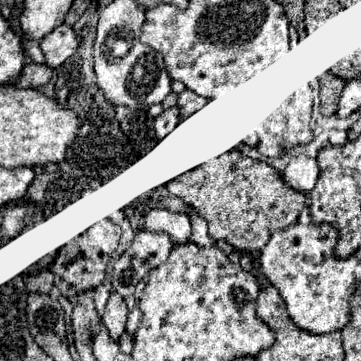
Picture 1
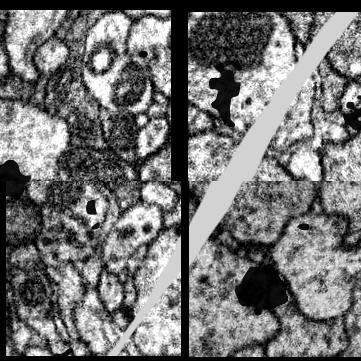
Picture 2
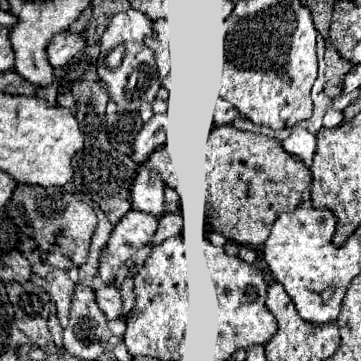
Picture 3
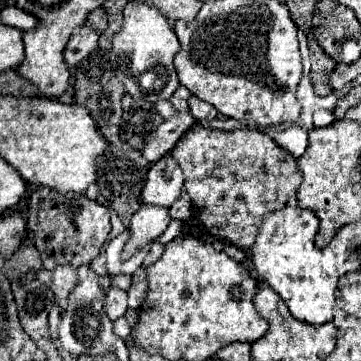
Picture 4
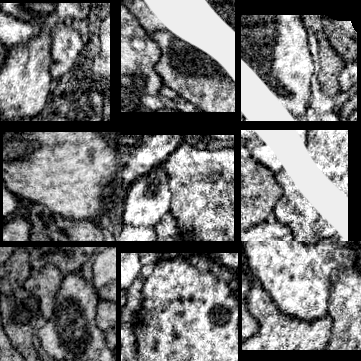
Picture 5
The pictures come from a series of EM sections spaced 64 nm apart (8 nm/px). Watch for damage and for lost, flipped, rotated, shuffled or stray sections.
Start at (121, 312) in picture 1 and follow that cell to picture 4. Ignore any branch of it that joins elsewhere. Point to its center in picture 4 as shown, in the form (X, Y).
(116, 305)

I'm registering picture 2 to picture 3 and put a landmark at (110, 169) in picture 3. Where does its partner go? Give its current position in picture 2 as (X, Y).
(106, 170)

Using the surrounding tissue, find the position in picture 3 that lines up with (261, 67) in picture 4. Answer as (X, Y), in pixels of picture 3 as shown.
(283, 67)

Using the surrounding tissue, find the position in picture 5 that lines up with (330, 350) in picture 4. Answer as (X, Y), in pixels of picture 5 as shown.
(325, 344)

